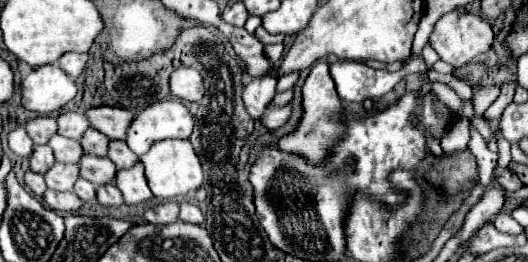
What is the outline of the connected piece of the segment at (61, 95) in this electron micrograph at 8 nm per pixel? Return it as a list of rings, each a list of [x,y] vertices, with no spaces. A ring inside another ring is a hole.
[[[56,64],[32,68],[20,82],[22,106],[38,114],[60,110],[76,96],[74,80]]]

